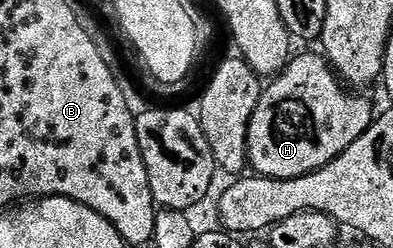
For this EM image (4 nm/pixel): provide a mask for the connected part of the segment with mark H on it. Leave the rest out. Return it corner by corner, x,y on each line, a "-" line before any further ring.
300,54
291,59
288,65
263,87
258,108
250,116
248,125
248,166
261,178
297,178
313,174
330,164
358,136
362,136
374,121
372,106
363,98
363,93
346,88
327,57
316,54

